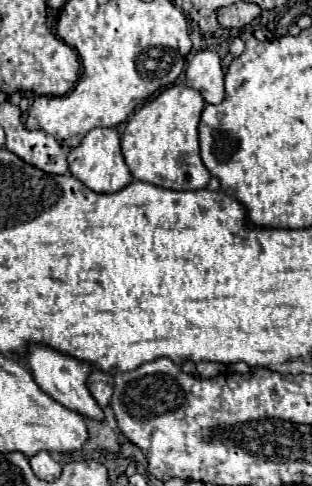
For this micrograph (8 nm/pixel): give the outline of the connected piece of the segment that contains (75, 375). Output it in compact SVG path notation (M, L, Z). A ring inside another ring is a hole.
M32 345L28 349L28 353L22 357L30 369L34 371L34 381L40 385L40 389L50 395L52 399L56 399L58 403L62 403L64 407L80 413L82 417L90 417L94 421L104 421L104 413L102 409L98 407L98 403L92 399L88 387L86 387L86 379L88 375L92 373L92 367L88 363L82 363L82 361L76 361L74 357L68 357L68 355L62 355L46 345Z

